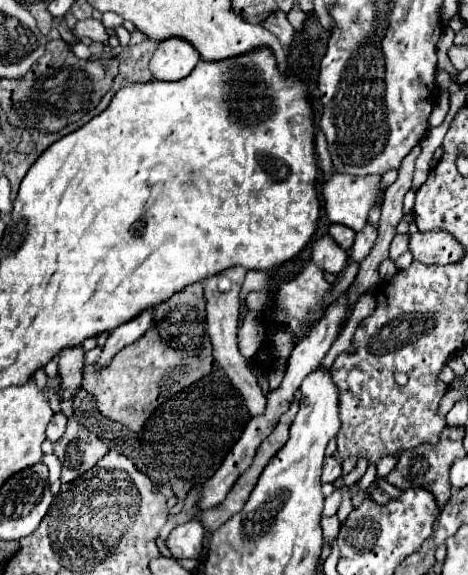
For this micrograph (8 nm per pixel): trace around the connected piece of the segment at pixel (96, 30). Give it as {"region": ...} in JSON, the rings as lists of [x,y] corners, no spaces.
{"region":[[[96,19],[78,21],[76,29],[74,29],[74,35],[76,37],[90,37],[92,41],[98,41],[98,43],[104,43],[108,39],[106,27],[102,25],[102,21],[96,21]]]}

